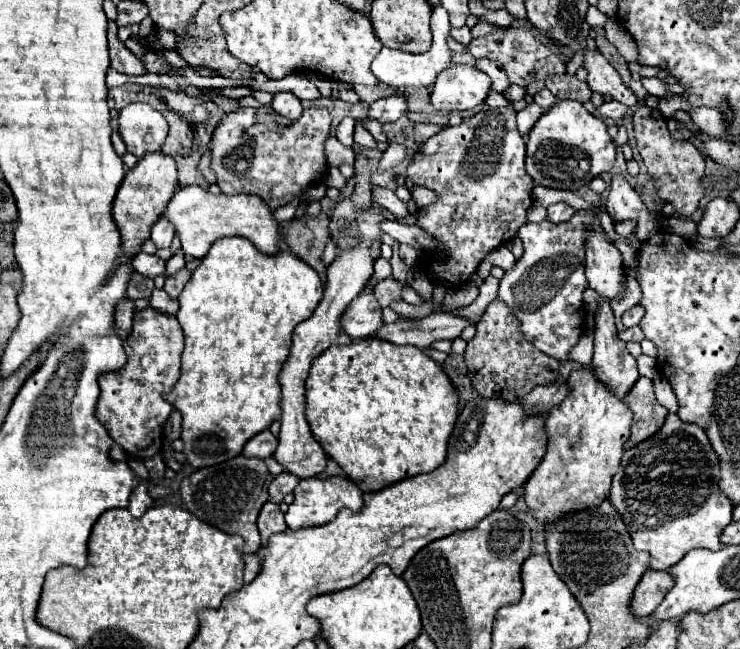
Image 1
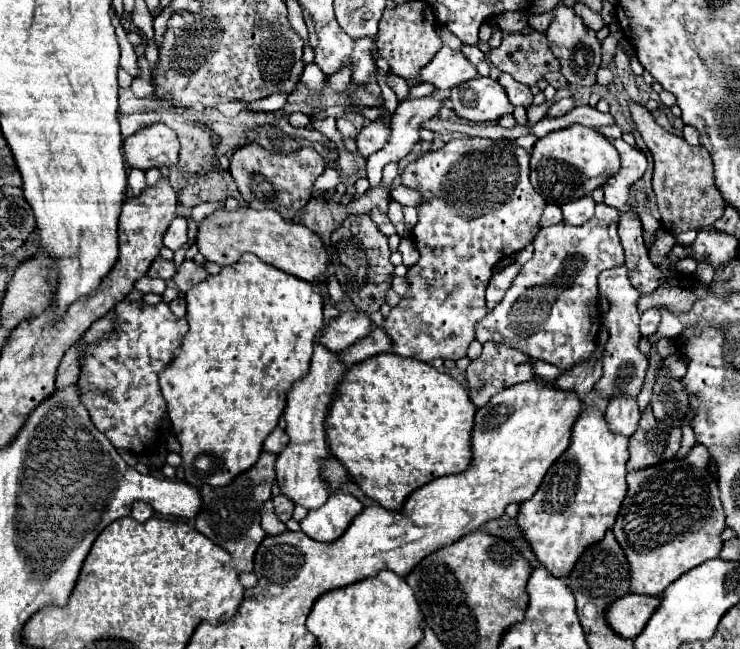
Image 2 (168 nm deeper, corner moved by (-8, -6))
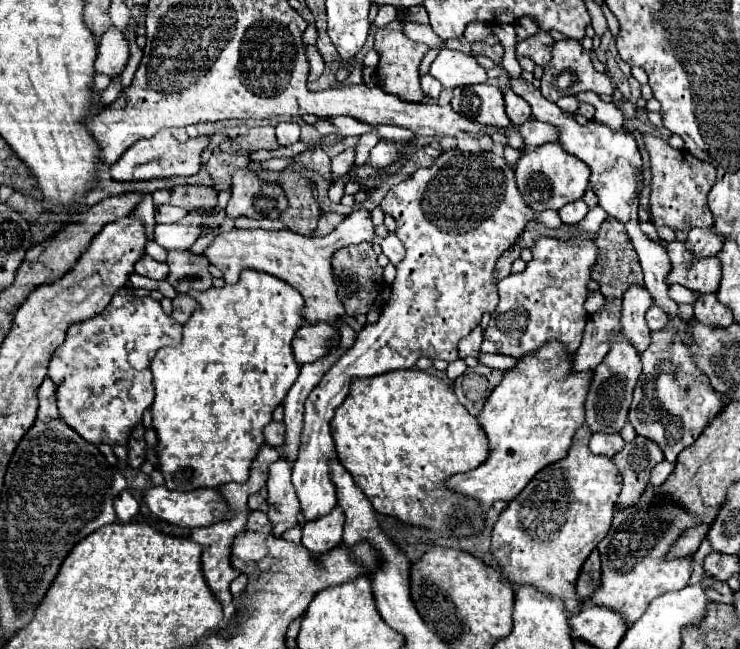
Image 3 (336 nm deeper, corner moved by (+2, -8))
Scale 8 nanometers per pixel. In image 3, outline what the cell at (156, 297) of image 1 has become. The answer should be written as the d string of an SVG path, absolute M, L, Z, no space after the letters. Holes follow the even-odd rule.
M178 294L174 300L172 300L172 318L178 322L178 324L184 324L190 314L198 308L198 302L184 296L184 294Z

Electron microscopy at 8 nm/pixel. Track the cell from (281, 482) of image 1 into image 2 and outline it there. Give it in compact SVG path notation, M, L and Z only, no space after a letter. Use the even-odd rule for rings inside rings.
M276 496L276 498L272 498L272 502L274 502L274 512L276 512L276 516L278 516L278 520L280 522L288 522L290 518L292 518L292 510L294 510L294 504L286 498L286 496Z

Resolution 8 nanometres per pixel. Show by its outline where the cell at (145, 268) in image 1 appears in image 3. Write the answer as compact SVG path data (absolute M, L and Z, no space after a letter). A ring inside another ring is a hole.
M144 254L140 258L140 262L136 264L136 274L148 276L148 278L154 278L154 280L164 280L168 276L168 266L164 262L156 262L148 254Z

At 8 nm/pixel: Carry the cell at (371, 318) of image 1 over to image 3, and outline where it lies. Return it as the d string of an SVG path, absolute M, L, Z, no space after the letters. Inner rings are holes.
M326 322L318 324L304 324L292 342L292 350L298 364L314 362L322 356L326 356L336 340L336 328Z

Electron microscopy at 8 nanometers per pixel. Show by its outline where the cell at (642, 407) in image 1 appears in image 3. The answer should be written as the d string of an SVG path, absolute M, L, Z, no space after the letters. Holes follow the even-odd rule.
M636 436L618 454L614 454L612 460L624 480L616 504L618 508L624 508L638 502L638 496L650 480L650 470L662 462L662 448L656 442L650 442L650 438Z

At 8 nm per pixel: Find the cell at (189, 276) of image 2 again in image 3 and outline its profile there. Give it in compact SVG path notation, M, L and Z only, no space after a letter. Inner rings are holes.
M170 250L166 264L170 266L168 282L180 294L212 286L212 276L208 272L210 264L204 256L196 256L190 250Z

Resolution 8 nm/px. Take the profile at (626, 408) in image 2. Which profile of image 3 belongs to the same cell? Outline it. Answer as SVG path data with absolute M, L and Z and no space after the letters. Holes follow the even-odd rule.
M612 432L612 434L592 434L590 438L590 450L594 450L594 454L608 454L612 456L616 450L622 450L624 448L624 440L618 432Z

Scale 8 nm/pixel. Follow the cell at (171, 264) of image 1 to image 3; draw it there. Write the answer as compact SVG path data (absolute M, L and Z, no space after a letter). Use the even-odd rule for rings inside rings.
M166 204L166 206L160 206L160 208L156 210L156 222L158 222L158 224L172 224L172 222L182 220L186 214L188 214L188 212L186 212L184 208Z

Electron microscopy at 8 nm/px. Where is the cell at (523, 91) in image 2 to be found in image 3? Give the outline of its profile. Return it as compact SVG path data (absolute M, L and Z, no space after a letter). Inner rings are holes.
M510 88L502 90L504 102L506 102L506 114L512 120L514 126L520 126L530 118L530 106L526 106L526 100L518 94L514 94Z

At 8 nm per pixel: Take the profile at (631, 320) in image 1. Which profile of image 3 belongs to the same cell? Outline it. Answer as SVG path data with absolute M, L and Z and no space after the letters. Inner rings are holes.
M652 306L648 312L646 312L646 322L648 322L648 328L652 332L660 330L666 326L666 320L668 320L668 314L660 308L660 306Z

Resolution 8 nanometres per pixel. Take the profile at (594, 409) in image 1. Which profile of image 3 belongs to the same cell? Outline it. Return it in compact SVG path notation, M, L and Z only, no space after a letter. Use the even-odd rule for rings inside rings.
M574 442L568 456L542 468L528 486L508 502L508 508L500 514L492 532L492 554L502 566L502 576L512 584L532 584L540 592L562 598L568 612L578 612L578 600L574 582L588 554L608 534L616 498L622 488L622 476L610 456L596 456L582 442Z

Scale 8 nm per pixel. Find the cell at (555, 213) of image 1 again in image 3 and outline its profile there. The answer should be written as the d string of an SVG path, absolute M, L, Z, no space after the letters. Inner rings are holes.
M584 200L570 202L570 204L566 204L564 208L558 210L558 214L560 214L560 218L562 218L562 222L564 222L566 226L580 222L580 220L586 216L586 212L588 212L588 206L584 204Z

